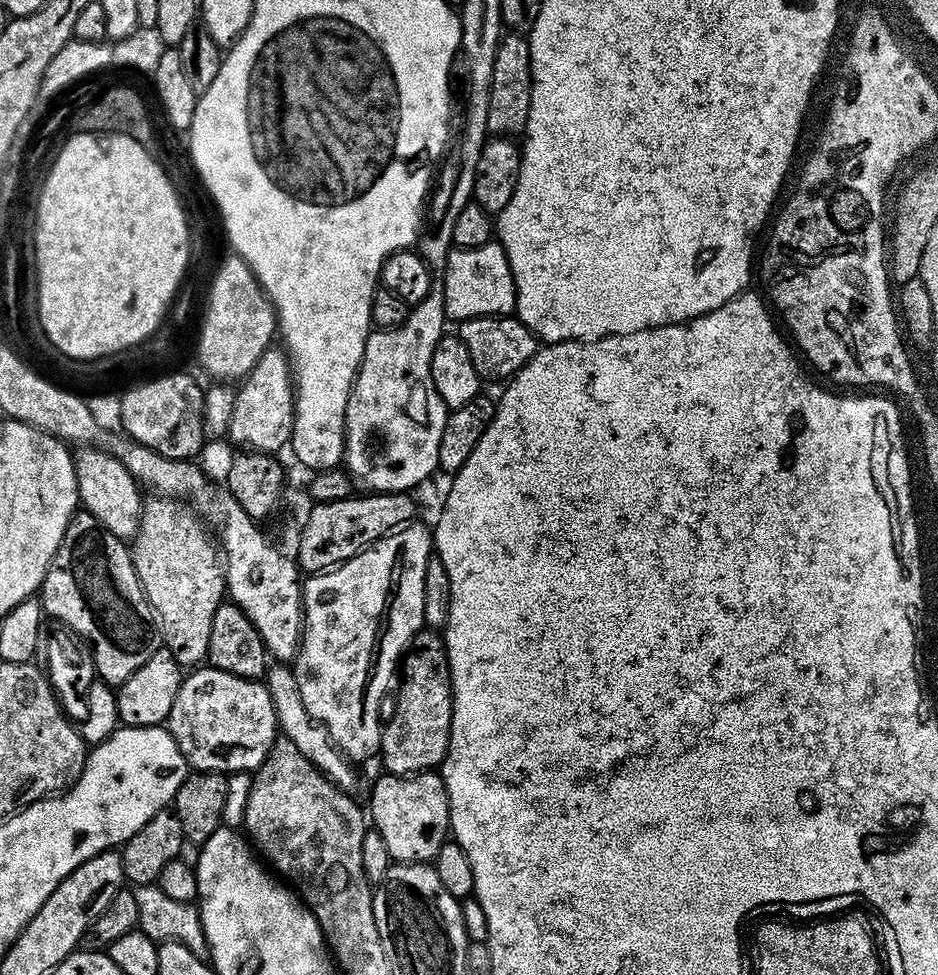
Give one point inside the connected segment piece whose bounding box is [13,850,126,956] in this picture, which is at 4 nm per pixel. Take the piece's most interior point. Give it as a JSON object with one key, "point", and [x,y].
{"point":[71,912]}

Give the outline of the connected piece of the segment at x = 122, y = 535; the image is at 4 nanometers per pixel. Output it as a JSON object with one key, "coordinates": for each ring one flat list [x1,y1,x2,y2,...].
{"coordinates":[[91,446,77,451,74,459,81,505,90,515,98,518,98,522,103,528,110,530,110,534,125,542,135,541,140,532,142,488,130,474,130,470,126,470,126,466,122,466,120,460,115,460,109,452,102,452]]}

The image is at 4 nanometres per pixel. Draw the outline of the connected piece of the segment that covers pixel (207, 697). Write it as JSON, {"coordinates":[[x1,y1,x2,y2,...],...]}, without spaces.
{"coordinates":[[211,666,201,667,185,679,167,727,197,773,217,774,259,772,281,731,267,683,238,678]]}

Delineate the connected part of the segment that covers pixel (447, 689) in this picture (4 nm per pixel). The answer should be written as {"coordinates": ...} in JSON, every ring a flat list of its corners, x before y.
{"coordinates":[[425,630,419,636,412,639,411,645,403,657,402,666,410,666,410,668,402,668,402,678,404,681,400,684,400,697,396,700,396,713,392,716,392,721,387,721,386,727,382,732,382,761,389,773,394,776,419,776,421,774,431,773,433,770,439,769,443,765,444,759,448,756,448,743,450,742,450,734,452,733,452,675,448,669,448,649,445,641,440,640,431,630]]}

